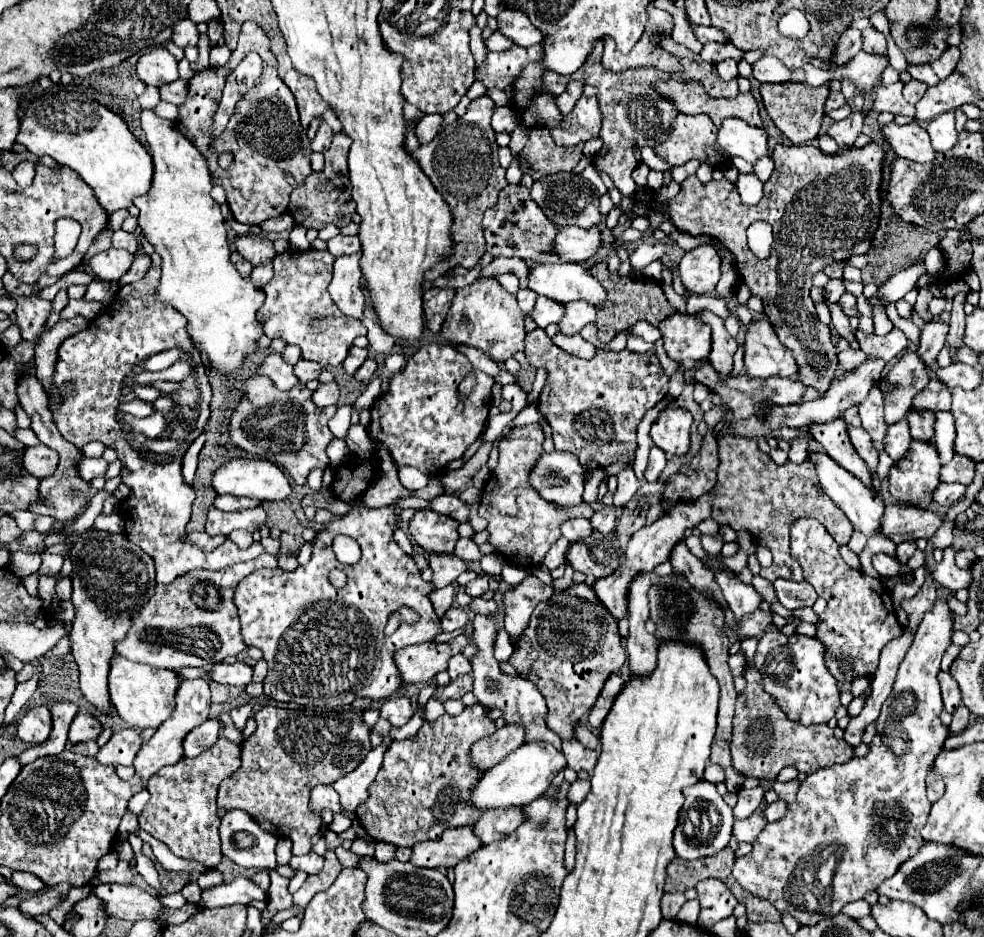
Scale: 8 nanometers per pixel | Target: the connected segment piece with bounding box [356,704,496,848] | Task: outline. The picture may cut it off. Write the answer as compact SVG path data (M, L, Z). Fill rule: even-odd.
M480 704L466 706L462 714L450 716L444 714L436 722L426 722L420 732L414 738L408 740L396 740L388 746L384 754L382 768L376 776L376 780L370 784L370 796L364 804L358 806L358 820L364 826L364 830L374 838L374 840L384 840L394 846L412 846L420 840L436 840L446 828L452 826L470 826L480 818L480 810L472 810L470 806L470 788L476 784L478 770L470 766L470 746L492 734L496 730L494 722L486 716L486 710Z

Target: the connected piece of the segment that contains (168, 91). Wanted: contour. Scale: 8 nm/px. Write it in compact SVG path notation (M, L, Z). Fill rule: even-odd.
M174 80L172 84L162 84L160 86L160 98L170 102L170 104L176 104L176 106L182 106L186 102L186 92L188 92L188 82L186 80Z

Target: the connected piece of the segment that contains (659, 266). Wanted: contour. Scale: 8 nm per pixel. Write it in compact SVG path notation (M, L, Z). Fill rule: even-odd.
M656 260L656 262L652 262L650 266L646 266L646 268L642 270L642 276L652 278L652 280L656 280L656 282L662 282L662 280L660 280L660 272L662 272L662 270L664 270L662 260Z

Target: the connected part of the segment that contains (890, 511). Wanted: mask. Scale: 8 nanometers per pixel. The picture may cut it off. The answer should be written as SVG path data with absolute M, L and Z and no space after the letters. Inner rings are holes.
M888 504L880 522L880 534L888 536L894 544L904 540L930 538L940 528L942 518L932 510L922 510L908 504Z

